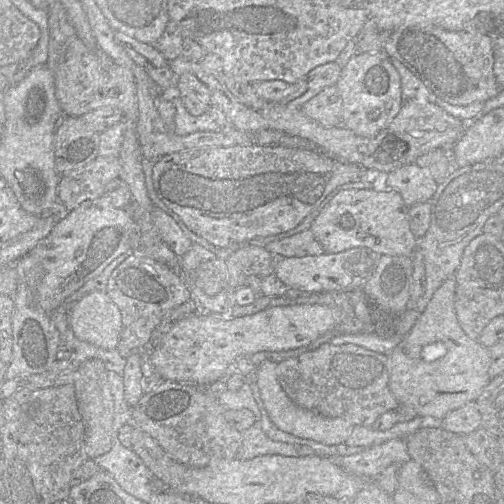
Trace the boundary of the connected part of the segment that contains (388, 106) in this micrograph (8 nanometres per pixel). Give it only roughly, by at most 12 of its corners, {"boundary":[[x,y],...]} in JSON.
{"boundary":[[383,51],[353,55],[335,85],[342,125],[372,138],[403,104]]}

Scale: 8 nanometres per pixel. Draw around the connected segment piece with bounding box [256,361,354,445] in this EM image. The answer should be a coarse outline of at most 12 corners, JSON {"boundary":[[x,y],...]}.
{"boundary":[[277,363],[257,367],[257,386],[275,426],[325,445],[344,443],[354,425],[295,404]]}

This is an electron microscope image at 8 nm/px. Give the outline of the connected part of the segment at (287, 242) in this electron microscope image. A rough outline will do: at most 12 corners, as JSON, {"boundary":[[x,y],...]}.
{"boundary":[[311,229],[271,242],[274,256],[325,253]]}

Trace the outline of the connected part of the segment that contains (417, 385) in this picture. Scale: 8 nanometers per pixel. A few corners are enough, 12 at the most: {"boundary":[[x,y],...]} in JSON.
{"boundary":[[455,278],[387,355],[400,405],[439,426],[491,380]]}

